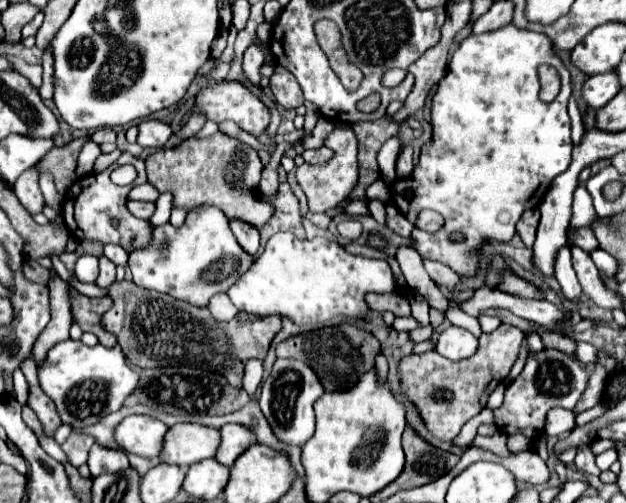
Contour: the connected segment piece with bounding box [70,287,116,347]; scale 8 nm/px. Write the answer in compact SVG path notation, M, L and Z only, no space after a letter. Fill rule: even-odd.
M70 287L70 297L72 297L72 317L82 327L82 331L94 333L104 347L114 347L116 337L112 333L104 331L100 325L102 315L112 307L112 299L110 297L90 299L82 293L78 293L74 287Z

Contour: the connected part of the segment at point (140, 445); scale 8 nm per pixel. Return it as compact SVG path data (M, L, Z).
M130 415L114 429L118 449L140 457L158 457L168 427L150 415Z

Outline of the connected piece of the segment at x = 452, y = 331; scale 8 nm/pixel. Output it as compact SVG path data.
M446 327L440 335L438 335L438 343L436 343L436 351L450 359L450 361L456 361L456 359L466 359L470 355L474 355L478 349L478 339L462 329L462 327Z

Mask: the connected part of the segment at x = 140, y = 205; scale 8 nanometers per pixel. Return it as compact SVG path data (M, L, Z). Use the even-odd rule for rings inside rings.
M128 201L128 203L126 203L126 209L130 209L130 213L132 213L134 217L150 219L156 207L154 207L154 203L148 203L148 201Z

